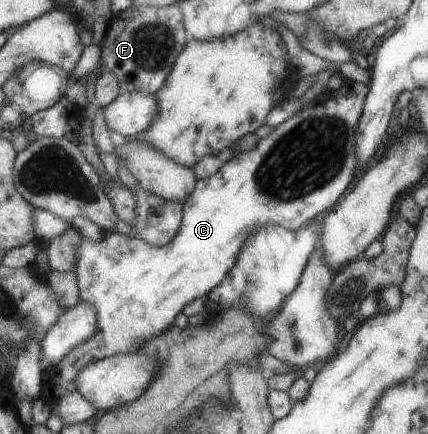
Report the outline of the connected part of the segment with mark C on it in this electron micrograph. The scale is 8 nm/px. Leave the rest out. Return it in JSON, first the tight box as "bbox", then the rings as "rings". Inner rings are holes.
{"bbox":[38,78,368,408],"rings":[[[344,78],[343,80],[344,83],[342,84],[342,87],[339,87],[333,92],[326,91],[325,98],[314,99],[314,101],[310,103],[310,106],[304,105],[299,112],[290,116],[286,121],[274,126],[267,137],[258,138],[256,146],[252,150],[247,152],[237,151],[234,157],[228,160],[214,175],[198,180],[195,183],[195,190],[192,191],[182,204],[180,227],[178,228],[176,235],[167,244],[164,244],[163,246],[151,246],[136,235],[117,234],[115,232],[107,234],[106,238],[98,243],[94,243],[89,239],[81,237],[81,241],[77,247],[74,273],[79,291],[79,299],[84,303],[91,305],[95,311],[94,333],[88,337],[88,339],[82,340],[82,343],[70,348],[70,351],[67,351],[62,356],[62,359],[60,359],[58,364],[47,367],[42,371],[42,375],[40,375],[42,389],[40,389],[38,397],[40,400],[44,401],[44,403],[48,403],[52,408],[52,406],[56,404],[56,401],[65,394],[76,391],[75,378],[85,365],[116,354],[131,354],[138,352],[143,343],[148,342],[149,339],[152,339],[154,336],[163,334],[173,325],[174,318],[182,311],[184,305],[190,303],[193,299],[198,299],[199,297],[202,298],[224,279],[226,272],[230,271],[230,268],[234,265],[236,254],[238,253],[244,238],[254,228],[264,224],[276,224],[289,229],[290,231],[296,231],[306,222],[310,222],[312,219],[321,218],[323,214],[333,209],[336,201],[338,201],[338,197],[340,197],[341,193],[344,193],[344,190],[348,187],[348,183],[350,183],[354,177],[353,173],[355,172],[356,160],[353,152],[353,147],[355,146],[353,139],[356,124],[359,120],[366,94],[368,93],[368,86],[366,84],[356,83],[350,81],[348,78]]]}

